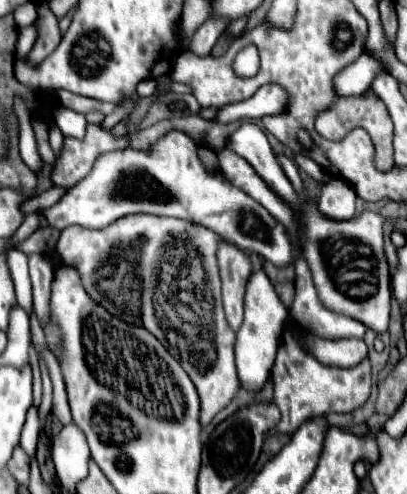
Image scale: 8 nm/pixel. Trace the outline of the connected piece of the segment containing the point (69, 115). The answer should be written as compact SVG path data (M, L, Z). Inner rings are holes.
M59 107L59 111L55 113L55 123L63 135L77 137L77 139L83 139L83 135L85 135L85 127L87 127L85 115L75 113L67 107Z

